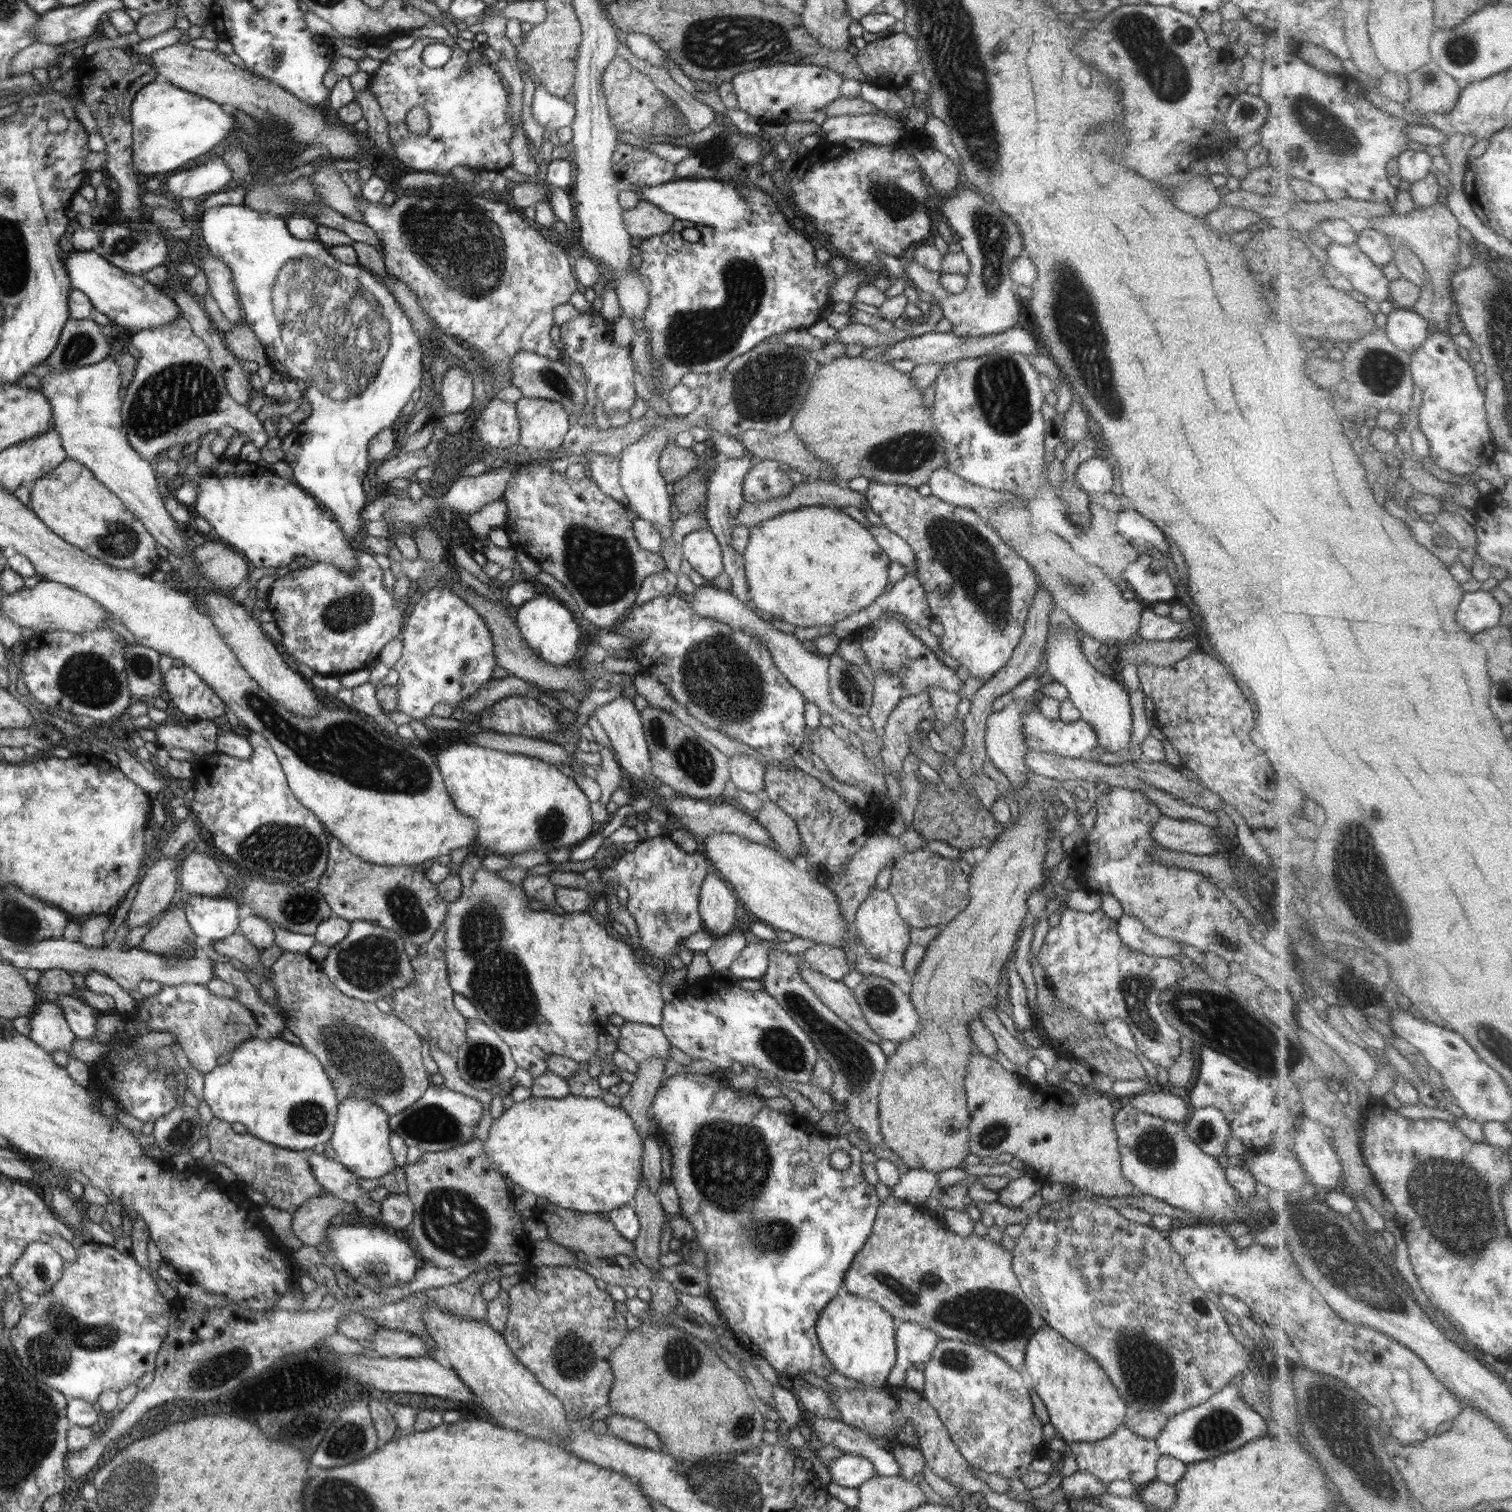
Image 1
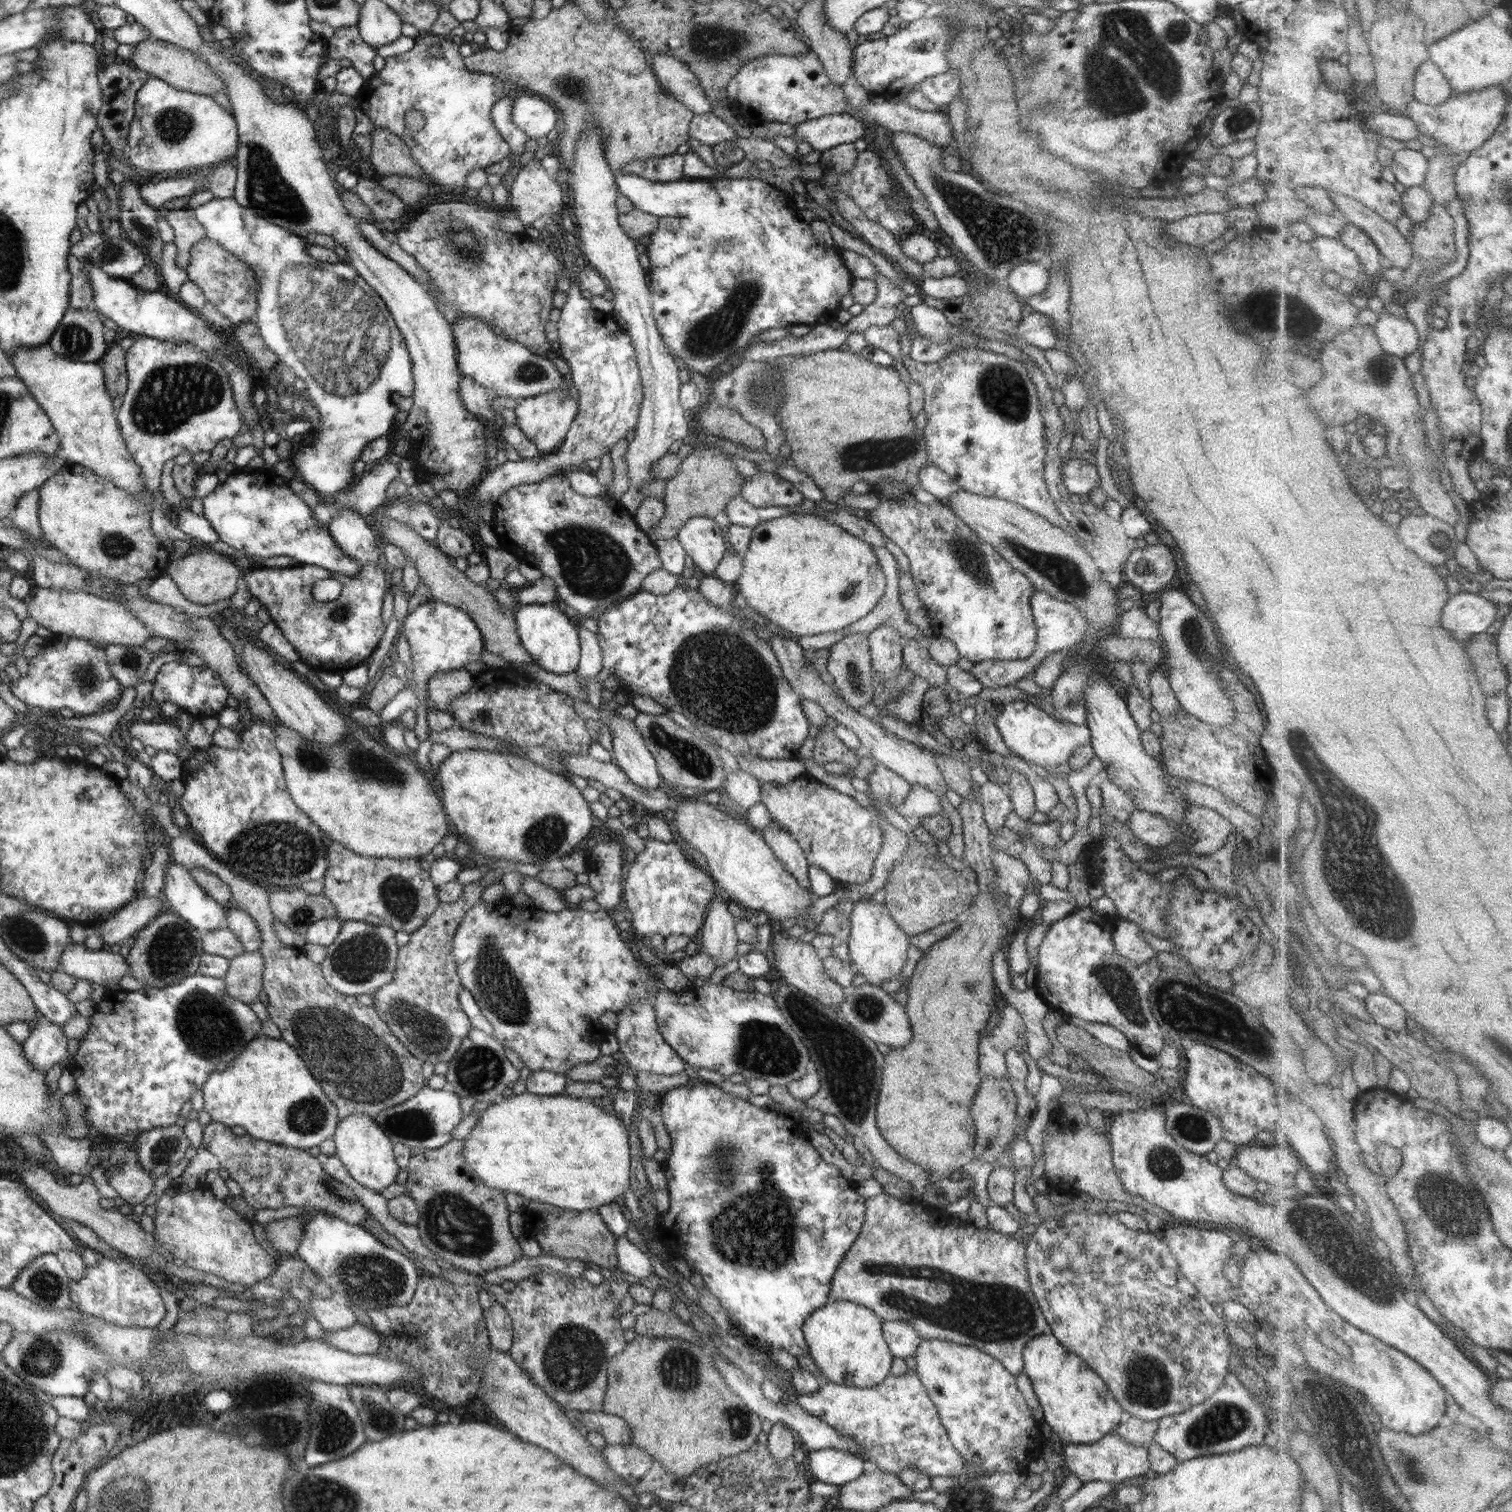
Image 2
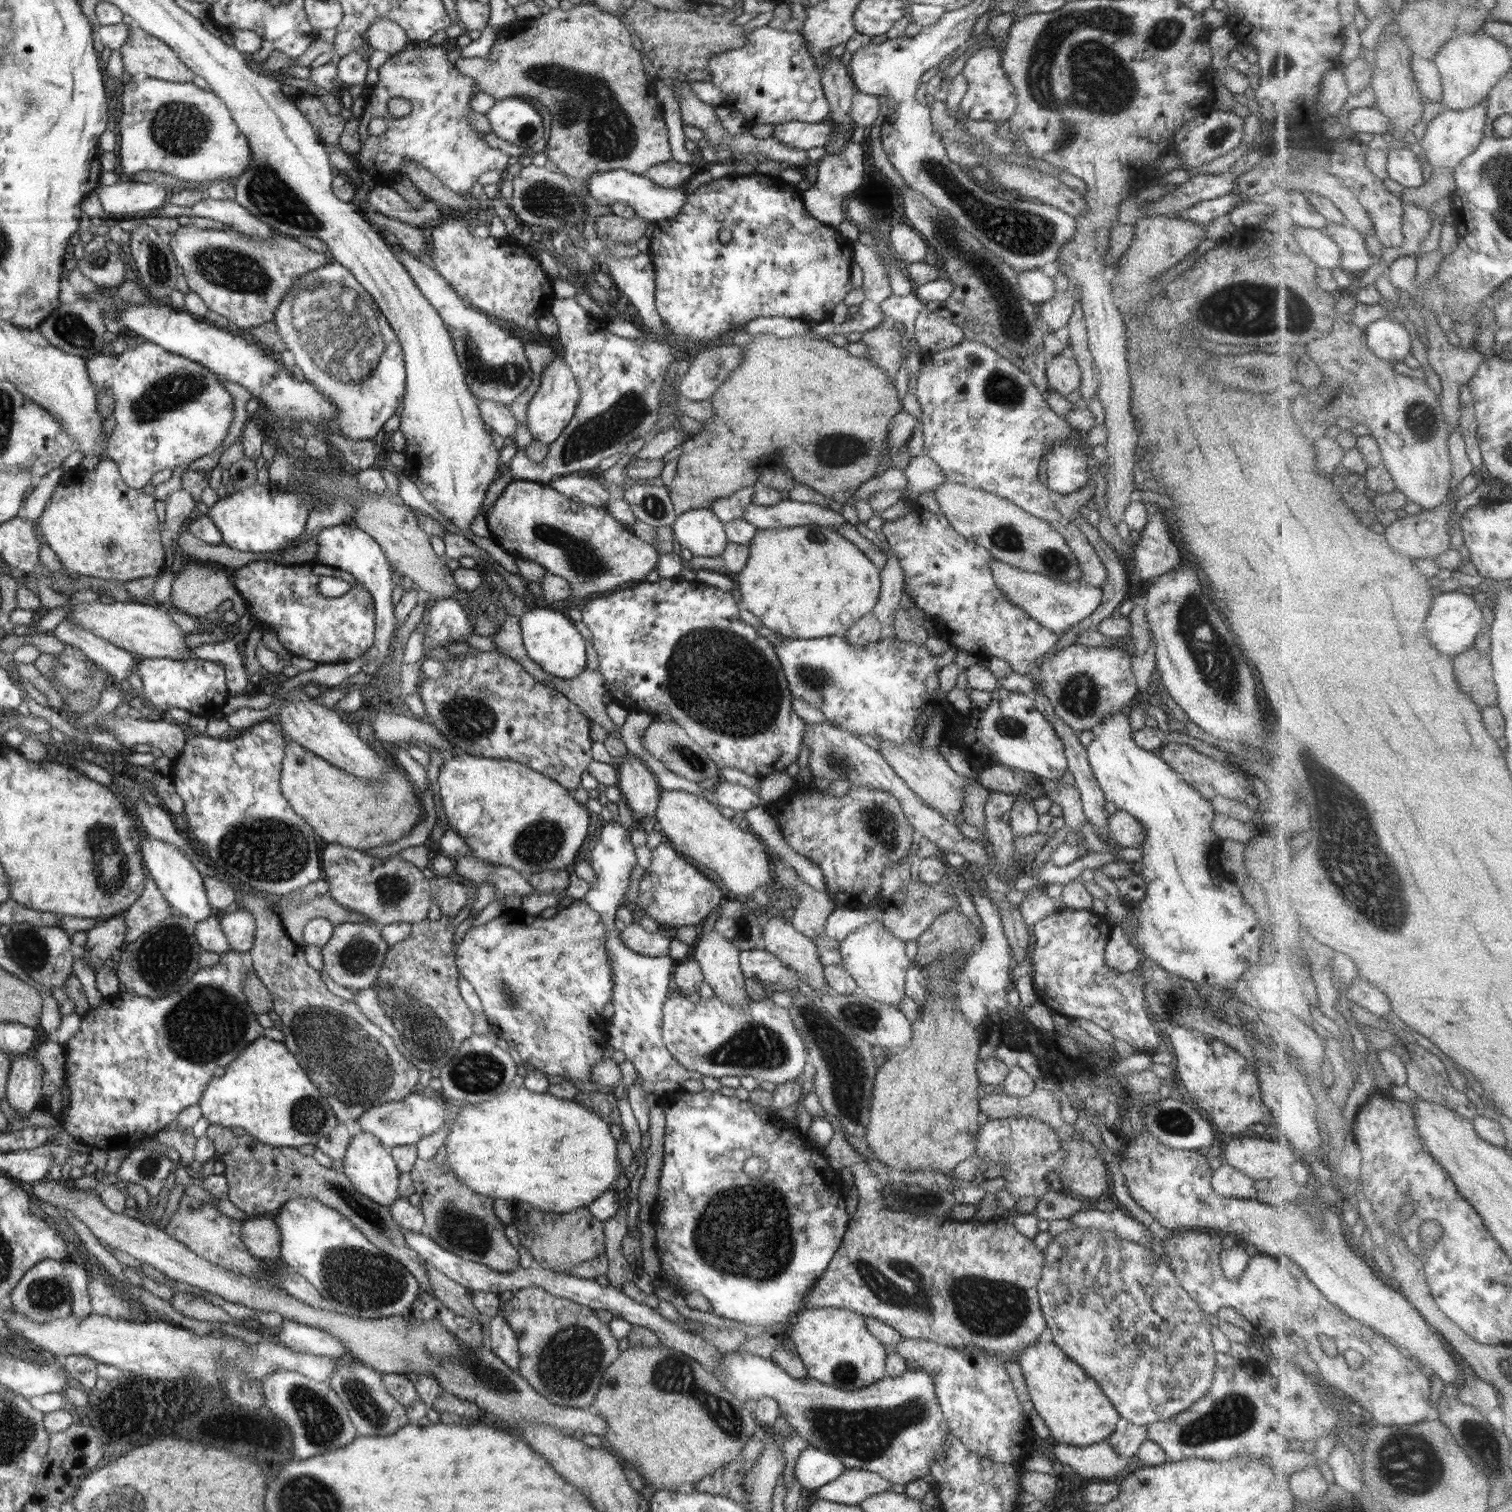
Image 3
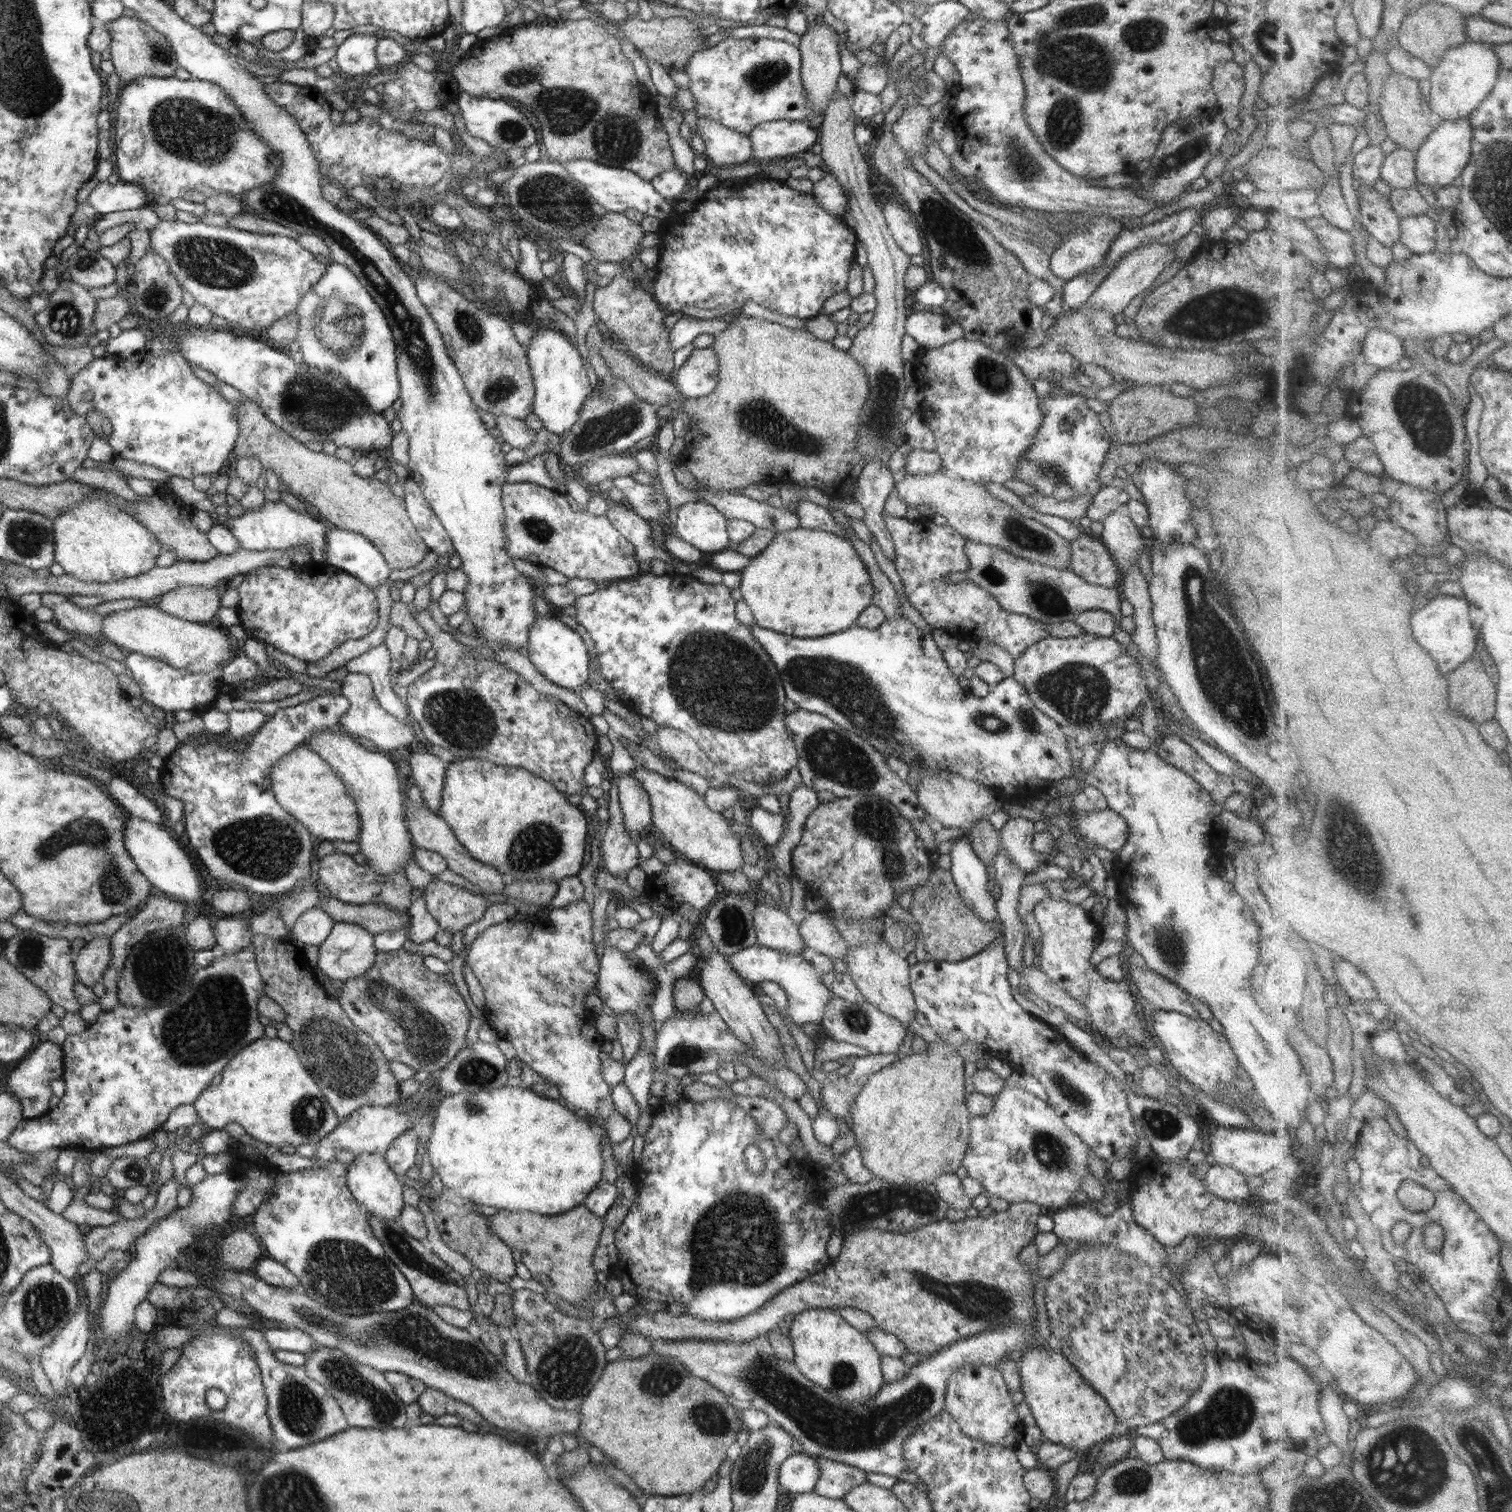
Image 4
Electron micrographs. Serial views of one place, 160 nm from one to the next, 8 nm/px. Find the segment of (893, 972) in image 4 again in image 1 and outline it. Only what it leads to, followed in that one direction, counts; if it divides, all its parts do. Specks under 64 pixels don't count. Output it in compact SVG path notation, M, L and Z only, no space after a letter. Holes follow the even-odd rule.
M877 888L864 899L856 912L853 925L862 942L862 951L871 954L875 961L886 961L890 953L905 953L910 945L910 927L898 913L896 901L888 889Z

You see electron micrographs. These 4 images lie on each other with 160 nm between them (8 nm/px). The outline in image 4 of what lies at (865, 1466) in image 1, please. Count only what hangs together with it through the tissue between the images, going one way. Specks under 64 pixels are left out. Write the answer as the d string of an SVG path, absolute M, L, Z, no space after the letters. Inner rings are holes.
M804 1452L795 1453L782 1462L778 1484L792 1494L812 1492L819 1475L818 1458Z

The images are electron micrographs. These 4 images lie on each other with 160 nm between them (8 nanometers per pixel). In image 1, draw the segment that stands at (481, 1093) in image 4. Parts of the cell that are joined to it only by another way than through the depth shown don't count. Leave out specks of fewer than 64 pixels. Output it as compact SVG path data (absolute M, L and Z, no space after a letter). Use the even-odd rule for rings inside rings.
M572 1094L564 1098L540 1098L531 1096L524 1101L515 1102L510 1108L505 1109L502 1115L494 1119L490 1126L488 1137L483 1141L483 1149L486 1158L504 1174L506 1178L510 1178L514 1184L518 1184L524 1192L532 1192L536 1196L546 1196L552 1204L562 1206L562 1208L570 1209L583 1213L602 1213L606 1214L609 1210L614 1210L626 1205L631 1206L638 1192L642 1169L642 1155L644 1152L644 1138L638 1134L637 1127L626 1111L619 1107L610 1106L605 1103L602 1098L584 1098L574 1096Z

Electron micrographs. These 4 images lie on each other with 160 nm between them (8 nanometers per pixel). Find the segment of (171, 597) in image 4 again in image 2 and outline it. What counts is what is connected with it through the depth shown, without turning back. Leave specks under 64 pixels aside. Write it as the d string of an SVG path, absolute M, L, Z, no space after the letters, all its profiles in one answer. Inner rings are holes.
M201 548L198 553L171 561L167 574L187 599L203 605L231 598L240 578L240 570L232 562L228 562L228 556L210 548Z

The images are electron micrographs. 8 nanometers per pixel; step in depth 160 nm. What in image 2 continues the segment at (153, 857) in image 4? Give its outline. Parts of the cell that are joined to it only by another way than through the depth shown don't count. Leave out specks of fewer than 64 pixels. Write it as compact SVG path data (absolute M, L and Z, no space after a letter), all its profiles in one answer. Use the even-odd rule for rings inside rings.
M168 859L164 869L162 895L170 904L170 910L184 918L192 928L202 933L216 932L226 926L229 909L214 899L193 877L189 867L182 866L174 859Z

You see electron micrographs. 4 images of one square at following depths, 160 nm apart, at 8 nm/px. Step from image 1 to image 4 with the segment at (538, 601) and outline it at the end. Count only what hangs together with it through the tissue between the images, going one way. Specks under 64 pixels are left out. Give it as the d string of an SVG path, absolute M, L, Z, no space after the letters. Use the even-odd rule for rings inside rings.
M554 613L550 617L538 615L536 622L530 628L526 655L538 672L550 682L577 692L588 683L588 666L591 662L586 644L580 636L577 631L557 619Z

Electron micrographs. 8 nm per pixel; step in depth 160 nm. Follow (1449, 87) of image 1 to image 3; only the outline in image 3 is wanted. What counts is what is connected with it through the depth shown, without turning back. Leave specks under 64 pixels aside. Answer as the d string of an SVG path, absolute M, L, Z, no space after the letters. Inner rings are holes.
M1417 55L1413 58L1414 72L1421 83L1422 92L1427 102L1437 102L1443 105L1446 92L1442 71L1436 60L1429 56Z

